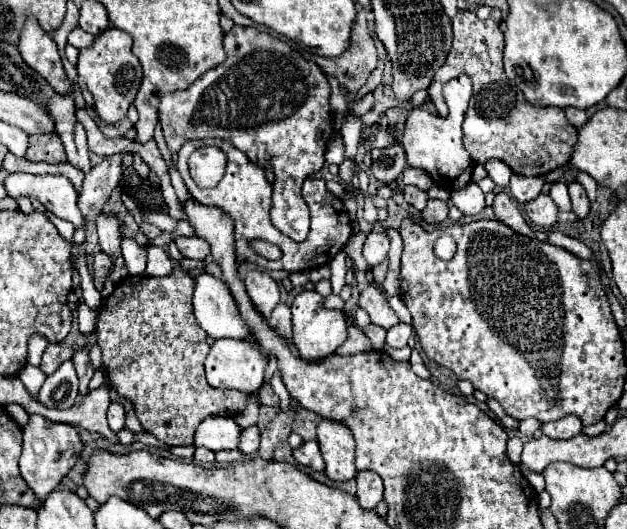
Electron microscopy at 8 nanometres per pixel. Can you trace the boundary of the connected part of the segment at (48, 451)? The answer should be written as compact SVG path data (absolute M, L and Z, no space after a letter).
M41 416L29 418L29 424L23 428L23 454L19 460L19 470L37 500L45 500L45 496L57 488L61 478L71 470L71 466L79 458L81 448L81 438L73 426L53 424Z

